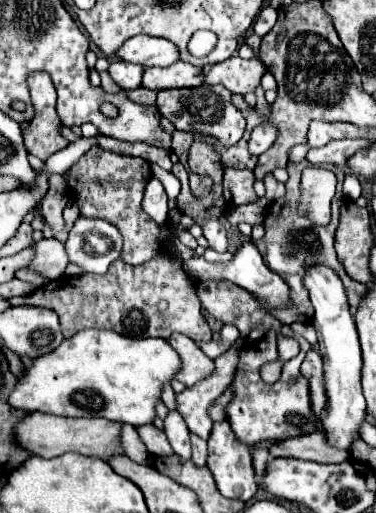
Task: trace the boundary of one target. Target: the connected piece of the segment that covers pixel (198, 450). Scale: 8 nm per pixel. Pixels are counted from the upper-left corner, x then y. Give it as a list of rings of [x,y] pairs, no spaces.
[[[191,434],[191,448],[193,448],[191,462],[195,466],[205,466],[205,462],[207,462],[207,442],[201,440],[199,436],[193,436]]]

